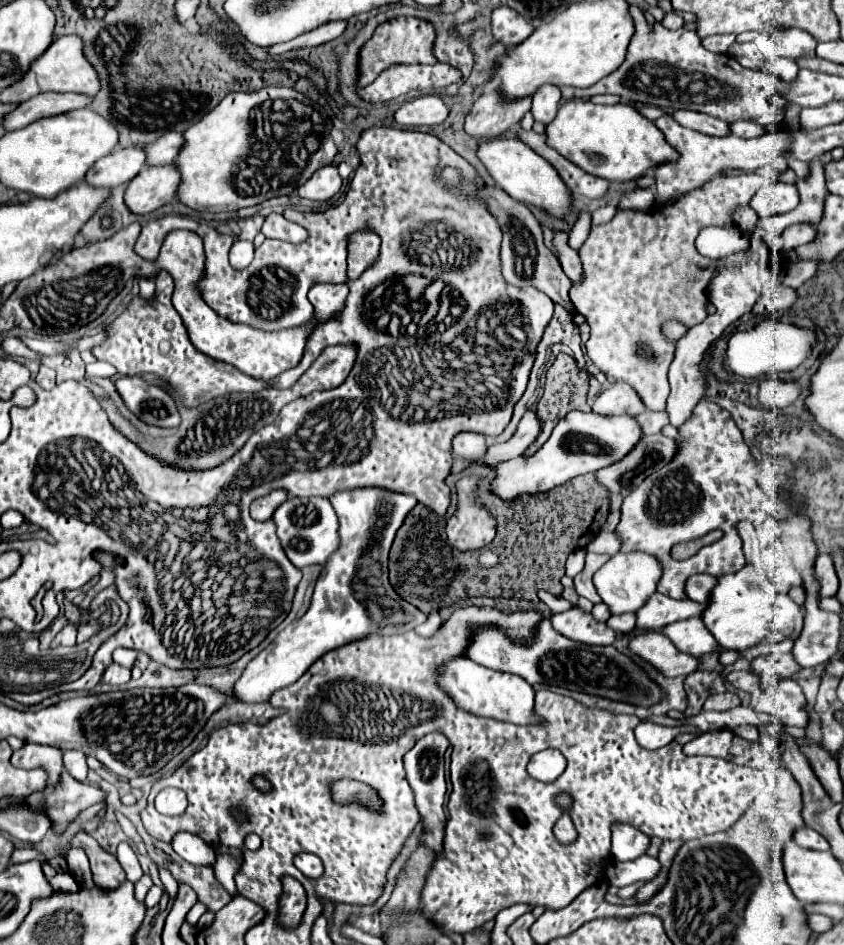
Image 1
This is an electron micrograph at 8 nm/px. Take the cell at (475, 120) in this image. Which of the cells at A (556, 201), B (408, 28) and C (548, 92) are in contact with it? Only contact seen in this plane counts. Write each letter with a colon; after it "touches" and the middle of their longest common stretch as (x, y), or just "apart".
A: touches (490, 138)
B: apart
C: touches (531, 103)

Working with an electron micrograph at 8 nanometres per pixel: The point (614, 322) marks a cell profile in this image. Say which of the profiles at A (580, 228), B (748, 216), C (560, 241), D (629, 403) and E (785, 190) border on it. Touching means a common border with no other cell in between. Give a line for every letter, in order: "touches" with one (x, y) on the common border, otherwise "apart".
A: touches (586, 237)
B: touches (732, 211)
C: touches (581, 268)
D: touches (636, 391)
E: touches (756, 192)

